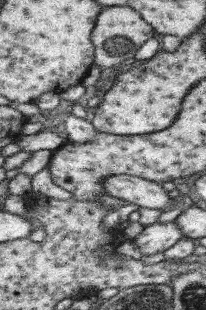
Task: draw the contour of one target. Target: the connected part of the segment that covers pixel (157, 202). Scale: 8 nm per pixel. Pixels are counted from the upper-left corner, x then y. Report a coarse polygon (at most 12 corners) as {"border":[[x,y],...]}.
{"border":[[114,174],[106,191],[148,209],[174,203],[163,183]]}

